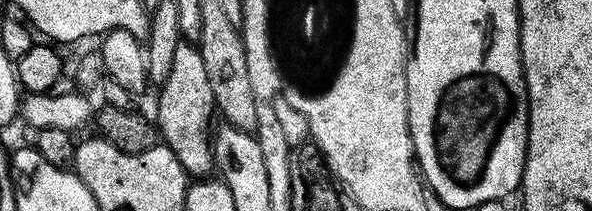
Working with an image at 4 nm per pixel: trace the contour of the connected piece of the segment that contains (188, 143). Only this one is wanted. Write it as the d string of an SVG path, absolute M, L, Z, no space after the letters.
M180 42L174 52L170 75L163 81L159 91L160 100L156 103L154 122L163 146L169 147L174 157L178 157L178 161L189 176L207 176L211 172L208 170L213 170L214 167L210 128L213 126L212 115L214 116L216 111L216 102L210 89L210 81L206 77L206 65L202 61L202 53L197 44Z

